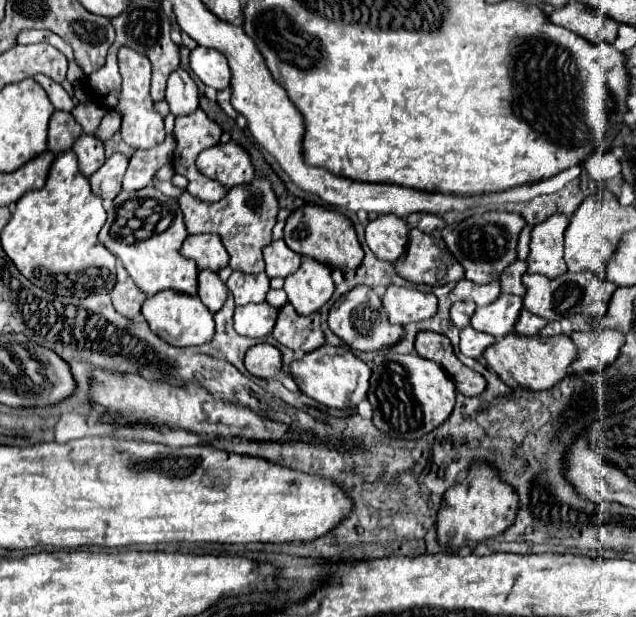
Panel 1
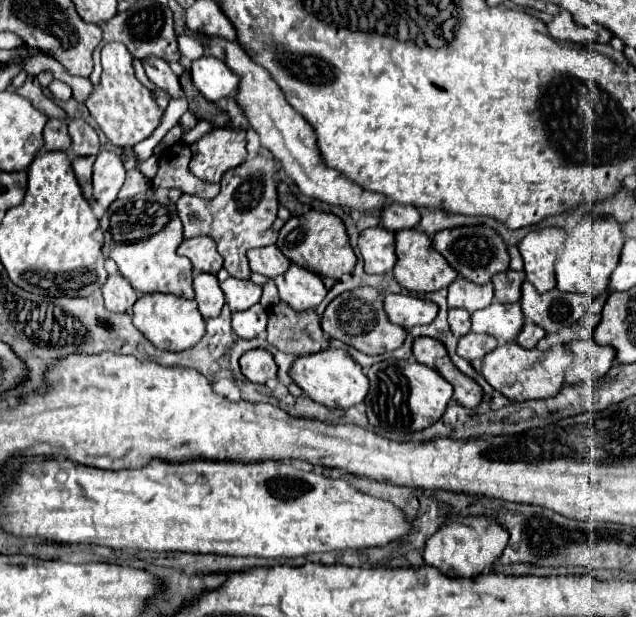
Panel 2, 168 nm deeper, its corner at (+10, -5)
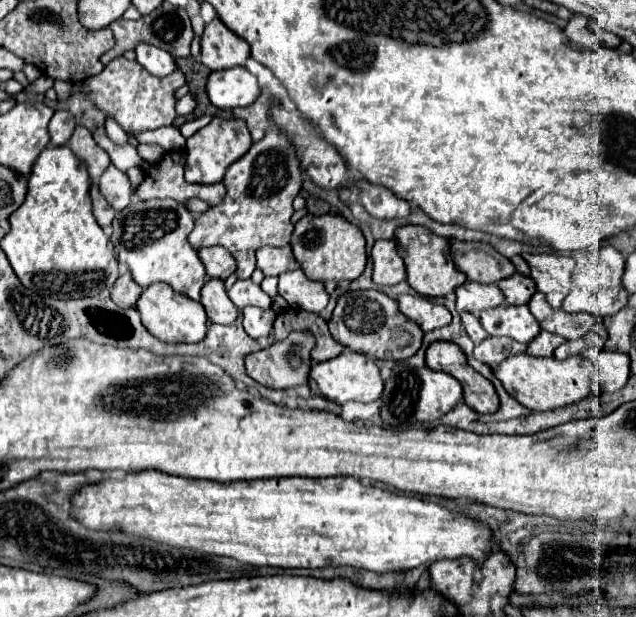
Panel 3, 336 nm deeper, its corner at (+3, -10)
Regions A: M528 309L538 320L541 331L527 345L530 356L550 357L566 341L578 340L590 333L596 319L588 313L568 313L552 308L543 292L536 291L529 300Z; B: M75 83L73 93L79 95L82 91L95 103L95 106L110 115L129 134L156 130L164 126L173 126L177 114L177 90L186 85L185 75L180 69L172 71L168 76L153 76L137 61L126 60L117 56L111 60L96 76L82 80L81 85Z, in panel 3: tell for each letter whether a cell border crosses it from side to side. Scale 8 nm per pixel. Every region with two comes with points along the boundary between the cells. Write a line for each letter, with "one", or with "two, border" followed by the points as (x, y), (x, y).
A: two, border (541, 330), (557, 333), (567, 340)
B: one

